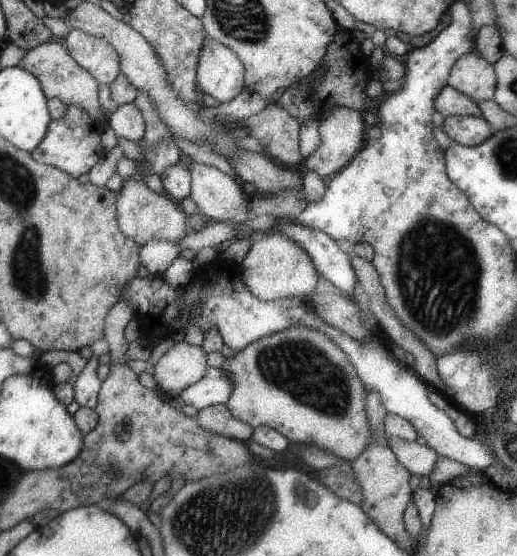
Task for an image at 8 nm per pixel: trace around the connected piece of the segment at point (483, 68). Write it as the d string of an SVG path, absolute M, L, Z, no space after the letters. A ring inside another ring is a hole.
M477 50L465 54L453 66L448 77L449 86L457 88L457 91L468 95L478 104L479 101L494 99L498 83L495 65L477 53Z

